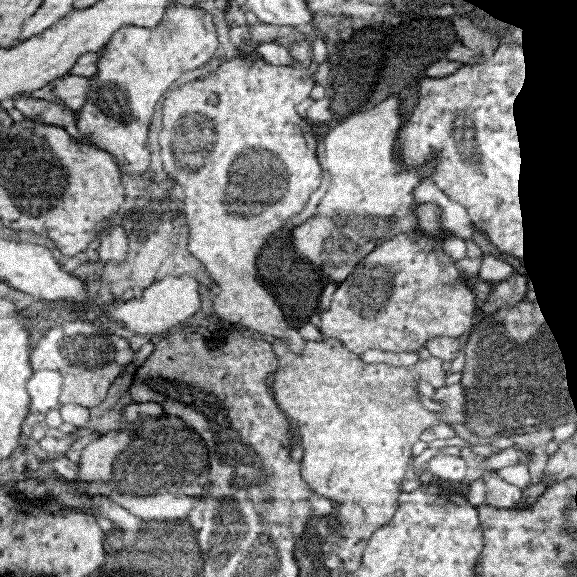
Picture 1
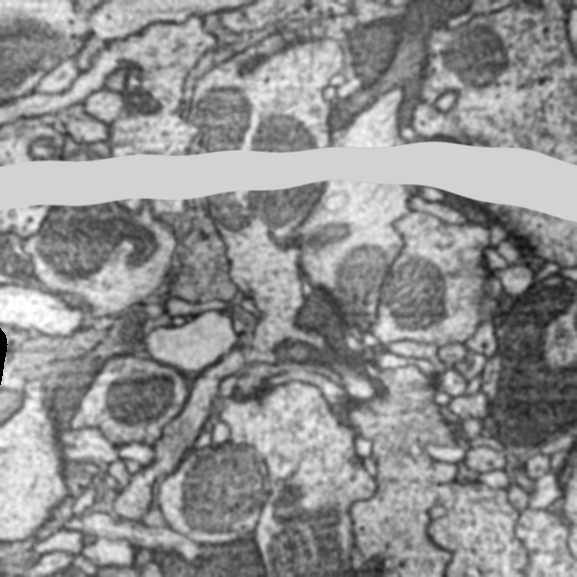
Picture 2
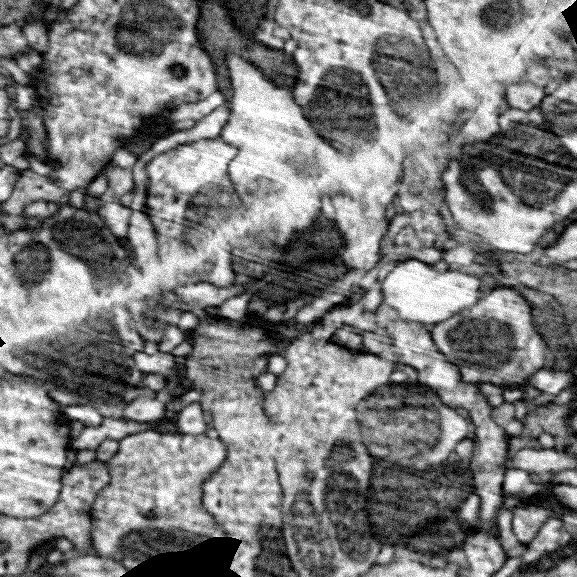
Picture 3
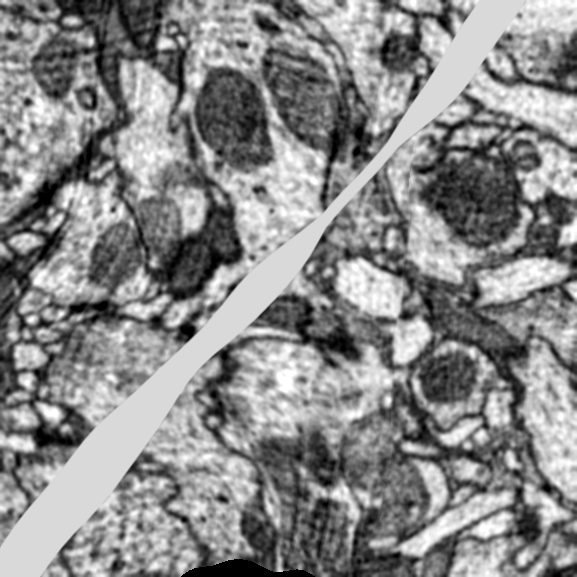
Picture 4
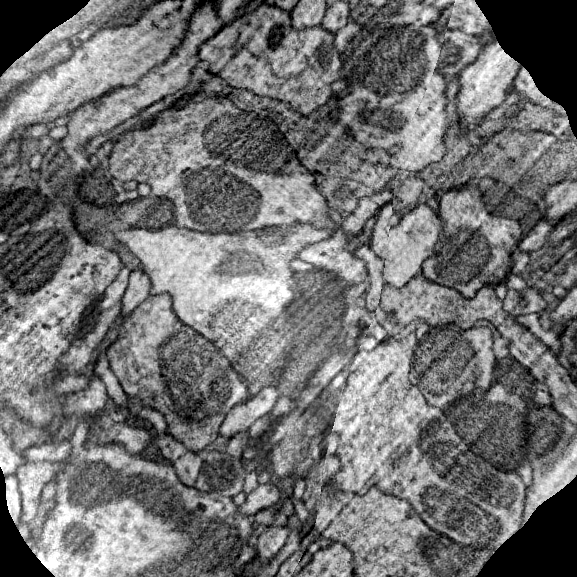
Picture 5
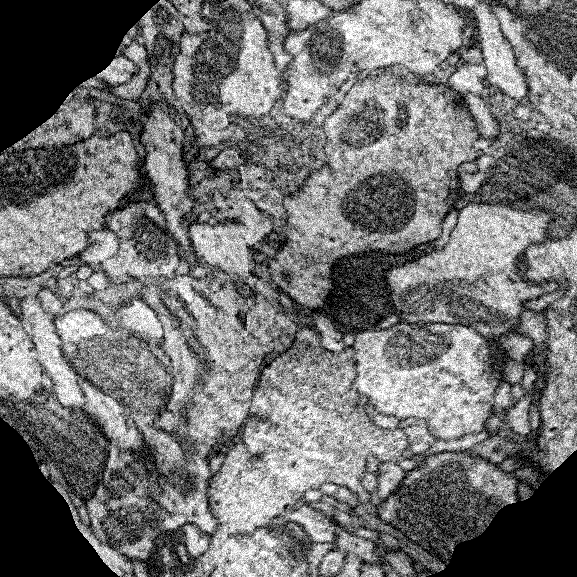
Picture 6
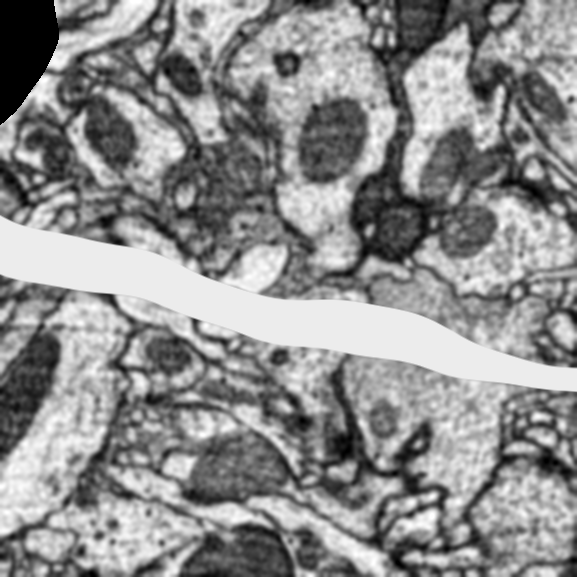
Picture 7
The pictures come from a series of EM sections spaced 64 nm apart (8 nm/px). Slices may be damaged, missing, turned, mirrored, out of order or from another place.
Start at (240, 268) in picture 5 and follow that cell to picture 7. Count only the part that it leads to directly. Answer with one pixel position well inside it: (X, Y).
(459, 136)

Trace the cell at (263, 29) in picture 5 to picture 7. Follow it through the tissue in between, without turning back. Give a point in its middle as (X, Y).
(210, 5)

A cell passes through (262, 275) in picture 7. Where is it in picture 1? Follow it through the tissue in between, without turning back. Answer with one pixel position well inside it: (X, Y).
(173, 301)

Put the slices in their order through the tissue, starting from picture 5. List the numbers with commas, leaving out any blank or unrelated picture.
5, 3, 2, 4, 1, 6, 7

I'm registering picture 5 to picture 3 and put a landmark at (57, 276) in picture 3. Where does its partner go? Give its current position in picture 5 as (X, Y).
(107, 534)

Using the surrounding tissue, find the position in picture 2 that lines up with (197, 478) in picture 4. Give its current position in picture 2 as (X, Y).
(414, 526)

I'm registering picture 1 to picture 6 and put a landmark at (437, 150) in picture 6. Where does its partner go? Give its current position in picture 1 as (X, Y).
(269, 110)

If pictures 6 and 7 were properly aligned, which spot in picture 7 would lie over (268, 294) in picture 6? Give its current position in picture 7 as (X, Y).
(319, 293)

